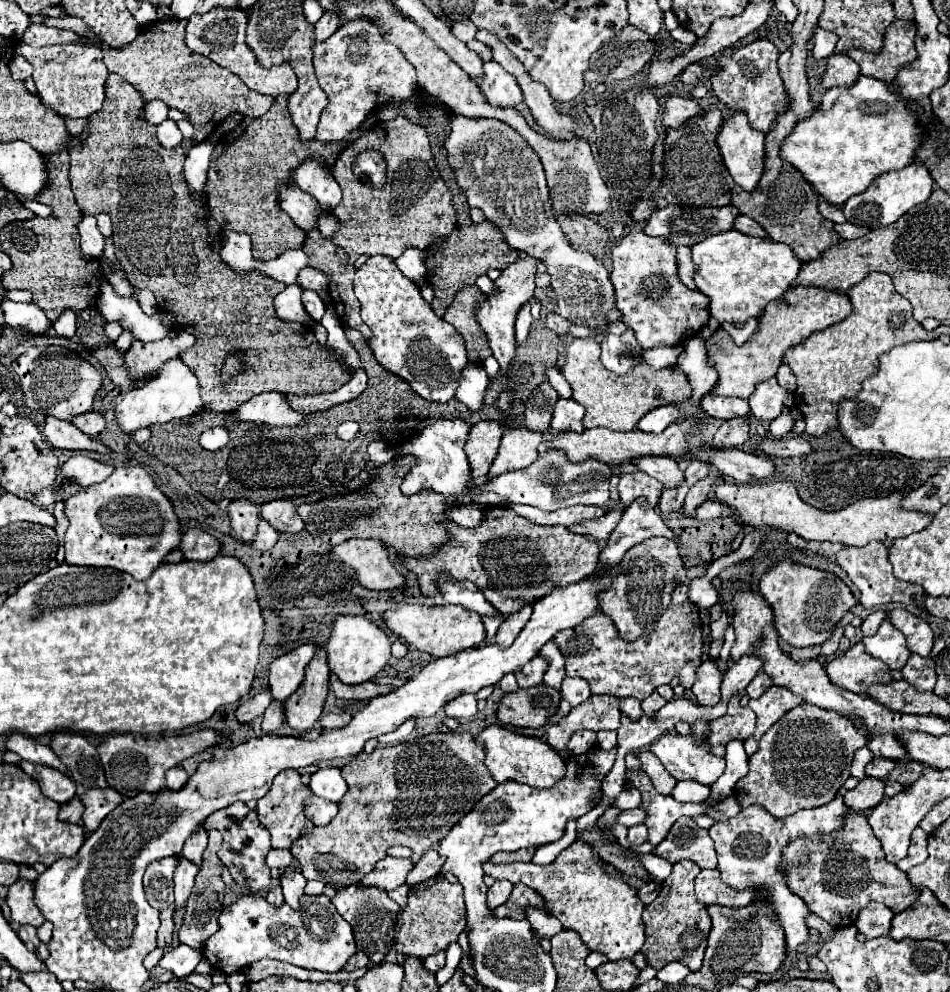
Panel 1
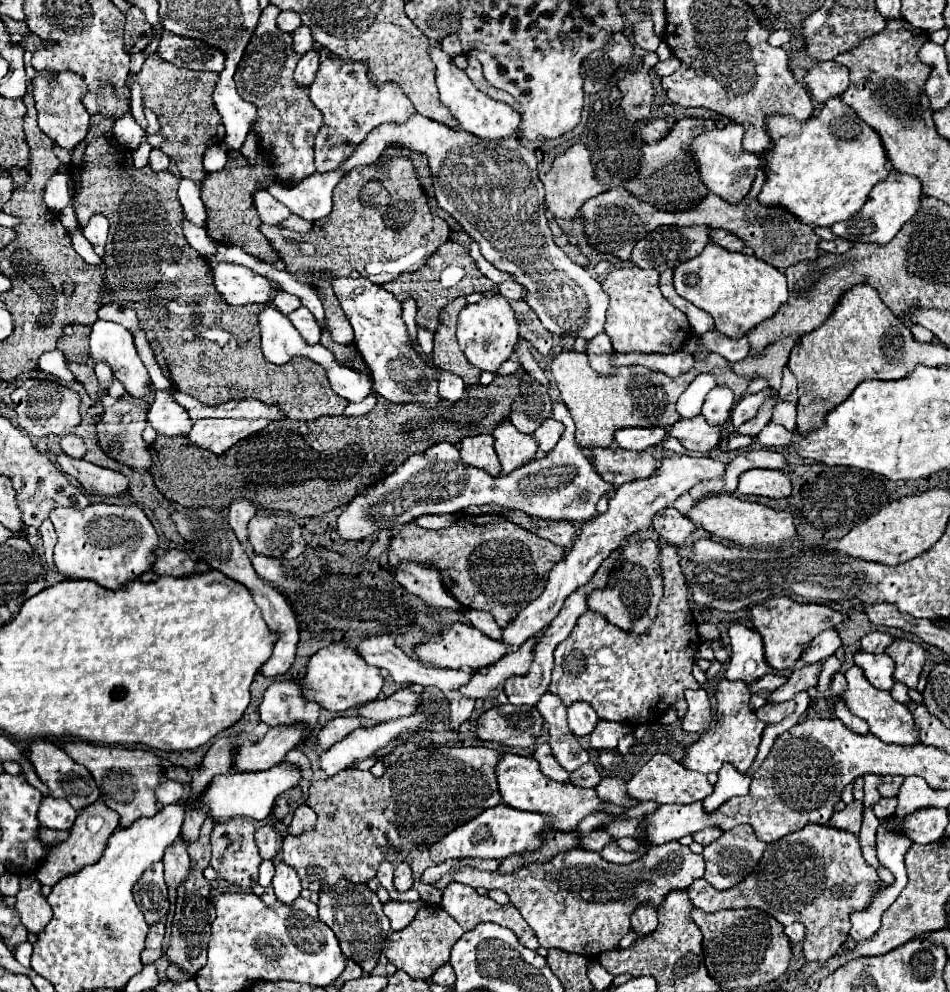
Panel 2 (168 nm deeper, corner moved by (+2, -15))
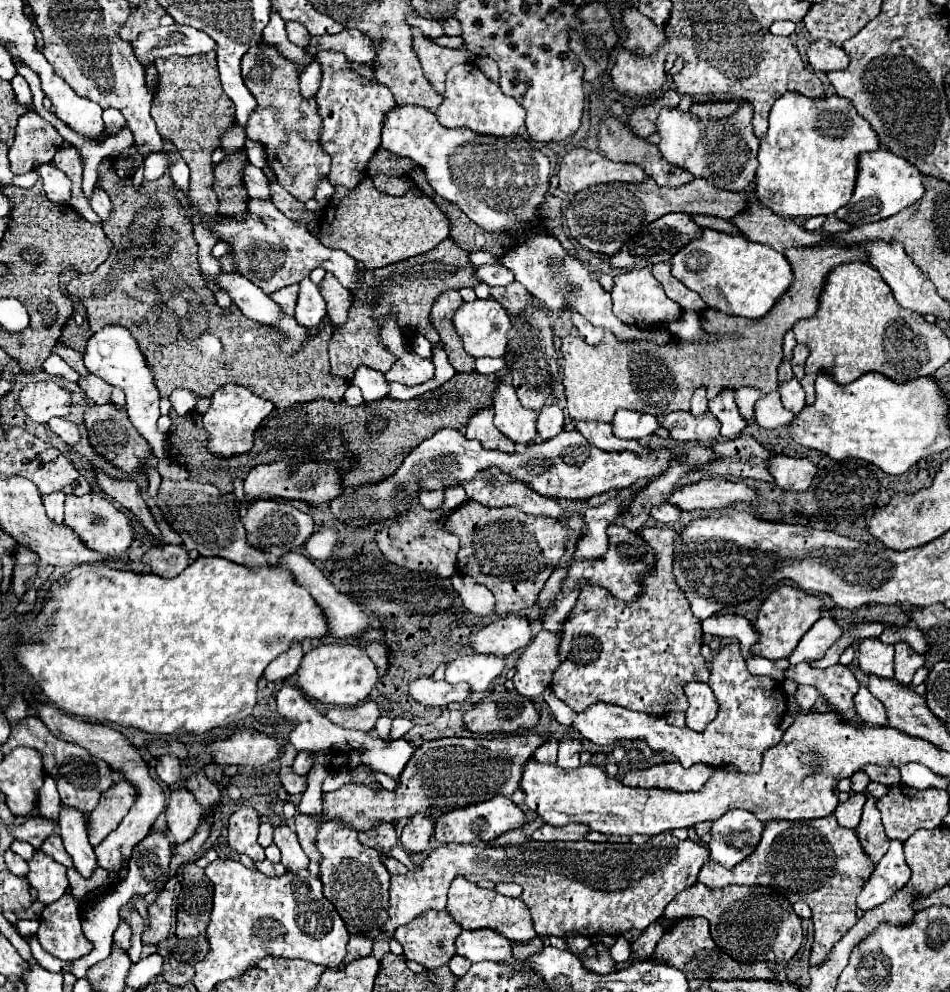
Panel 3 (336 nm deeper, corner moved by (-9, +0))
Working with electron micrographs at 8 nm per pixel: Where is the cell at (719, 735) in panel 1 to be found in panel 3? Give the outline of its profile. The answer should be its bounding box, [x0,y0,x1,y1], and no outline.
[573,645,787,773]

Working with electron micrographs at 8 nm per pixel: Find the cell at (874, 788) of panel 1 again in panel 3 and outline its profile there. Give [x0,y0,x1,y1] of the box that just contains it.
[835,793,867,829]

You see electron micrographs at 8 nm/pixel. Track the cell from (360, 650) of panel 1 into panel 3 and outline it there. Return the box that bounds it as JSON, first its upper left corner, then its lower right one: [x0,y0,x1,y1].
[297,643,379,705]

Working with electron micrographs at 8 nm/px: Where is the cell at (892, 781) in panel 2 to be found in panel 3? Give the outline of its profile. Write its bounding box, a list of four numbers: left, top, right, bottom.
[863,765,901,785]

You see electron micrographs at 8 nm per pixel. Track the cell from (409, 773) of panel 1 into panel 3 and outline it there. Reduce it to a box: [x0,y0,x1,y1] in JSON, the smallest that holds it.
[295,733,547,863]

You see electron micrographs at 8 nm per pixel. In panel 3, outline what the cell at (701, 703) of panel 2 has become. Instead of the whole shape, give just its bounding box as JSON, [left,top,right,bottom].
[685,683,717,731]

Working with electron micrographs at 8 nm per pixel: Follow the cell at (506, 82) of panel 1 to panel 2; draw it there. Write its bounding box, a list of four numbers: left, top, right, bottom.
[430,42,520,140]

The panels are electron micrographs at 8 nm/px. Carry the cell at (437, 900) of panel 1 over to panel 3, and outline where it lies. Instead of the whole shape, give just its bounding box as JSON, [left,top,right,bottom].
[393,909,463,969]

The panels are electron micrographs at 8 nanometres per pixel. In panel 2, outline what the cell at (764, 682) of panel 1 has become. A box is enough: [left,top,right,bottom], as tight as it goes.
[768,664,822,702]

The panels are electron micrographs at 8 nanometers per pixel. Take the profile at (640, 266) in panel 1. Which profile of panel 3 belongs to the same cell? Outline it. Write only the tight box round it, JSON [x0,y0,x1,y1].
[611,267,683,329]

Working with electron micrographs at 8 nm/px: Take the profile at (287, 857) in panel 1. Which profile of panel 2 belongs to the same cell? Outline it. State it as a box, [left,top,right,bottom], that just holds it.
[258,860,274,888]

